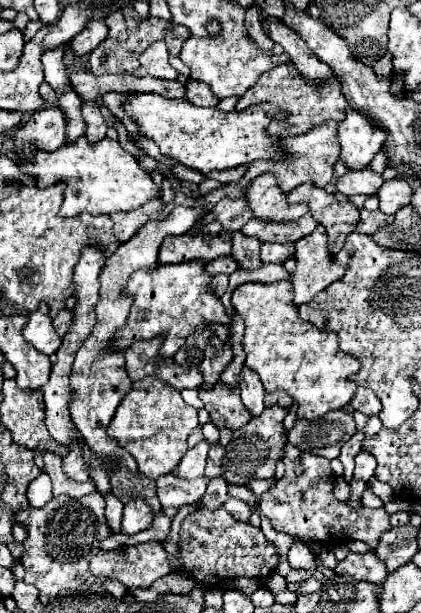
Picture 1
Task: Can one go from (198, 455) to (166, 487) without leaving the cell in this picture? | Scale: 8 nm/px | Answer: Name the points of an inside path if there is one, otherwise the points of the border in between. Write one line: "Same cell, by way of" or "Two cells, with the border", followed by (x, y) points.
Two cells, with the border (173, 474), (183, 480), (196, 480), (198, 479), (198, 477), (203, 477), (204, 475)

